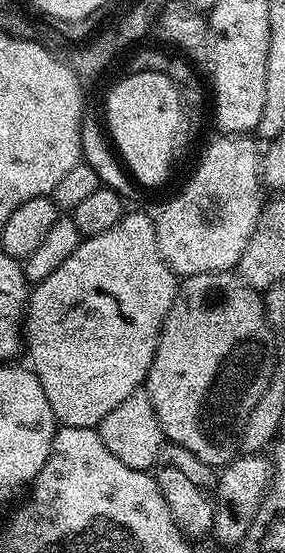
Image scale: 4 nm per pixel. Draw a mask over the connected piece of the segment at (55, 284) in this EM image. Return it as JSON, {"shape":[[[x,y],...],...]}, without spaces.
{"shape":[[[133,210],[126,211],[111,230],[84,237],[55,274],[47,274],[36,284],[23,313],[23,344],[58,425],[96,429],[119,402],[138,392],[151,370],[161,327],[178,287],[178,277],[159,254],[154,217]]]}

